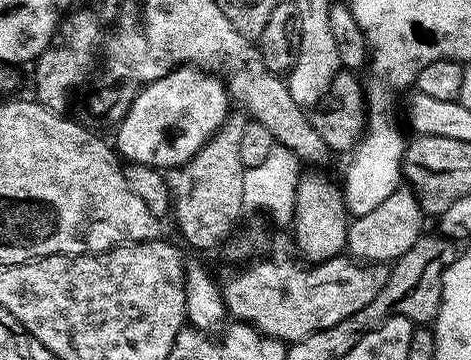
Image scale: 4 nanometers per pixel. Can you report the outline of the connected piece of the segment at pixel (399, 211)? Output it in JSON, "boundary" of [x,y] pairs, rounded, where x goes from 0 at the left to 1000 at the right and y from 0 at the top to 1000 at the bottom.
{"boundary":[[[847,517],[828,544],[813,550],[813,561],[796,572],[796,583],[756,603],[743,619],[739,708],[786,733],[824,736],[841,728],[881,683],[881,672],[904,642],[902,611],[907,600],[894,583],[885,536],[866,517]]]}

